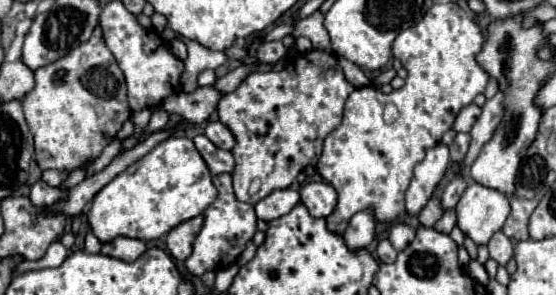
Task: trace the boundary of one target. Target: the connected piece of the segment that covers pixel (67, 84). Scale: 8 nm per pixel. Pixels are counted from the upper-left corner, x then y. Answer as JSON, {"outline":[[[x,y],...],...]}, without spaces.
{"outline":[[[100,27],[94,29],[86,43],[34,71],[34,81],[36,85],[22,99],[22,107],[34,137],[34,159],[42,171],[56,169],[70,173],[94,161],[132,115],[122,69],[106,47]]]}

